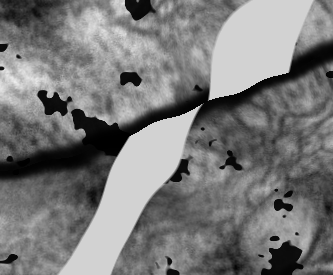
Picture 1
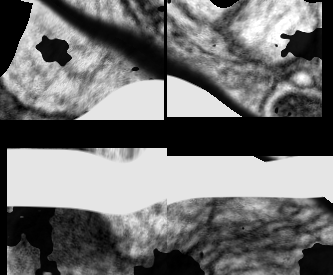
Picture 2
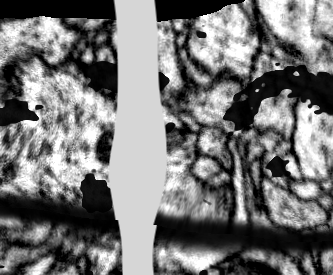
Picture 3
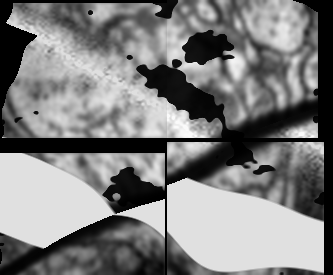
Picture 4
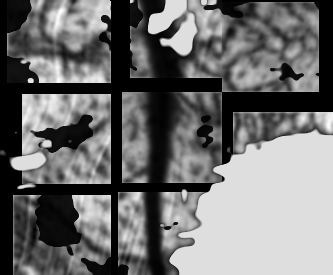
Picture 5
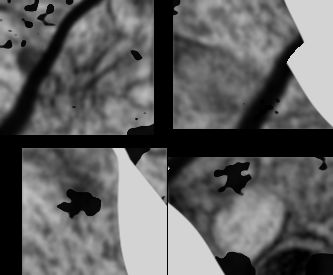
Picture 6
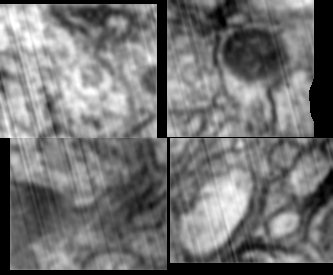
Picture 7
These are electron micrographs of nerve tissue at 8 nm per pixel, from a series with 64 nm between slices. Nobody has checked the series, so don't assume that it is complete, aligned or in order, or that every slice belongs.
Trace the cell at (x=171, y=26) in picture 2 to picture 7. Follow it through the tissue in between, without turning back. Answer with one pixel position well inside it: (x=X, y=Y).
(x=118, y=24)

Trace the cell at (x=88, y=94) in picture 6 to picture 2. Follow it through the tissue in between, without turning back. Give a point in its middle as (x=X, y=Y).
(x=305, y=238)

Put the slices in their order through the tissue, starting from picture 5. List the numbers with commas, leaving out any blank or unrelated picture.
5, 4, 3, 6, 1, 2, 7

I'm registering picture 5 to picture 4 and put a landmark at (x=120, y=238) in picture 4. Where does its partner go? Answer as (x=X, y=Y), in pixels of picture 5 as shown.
(x=138, y=252)

